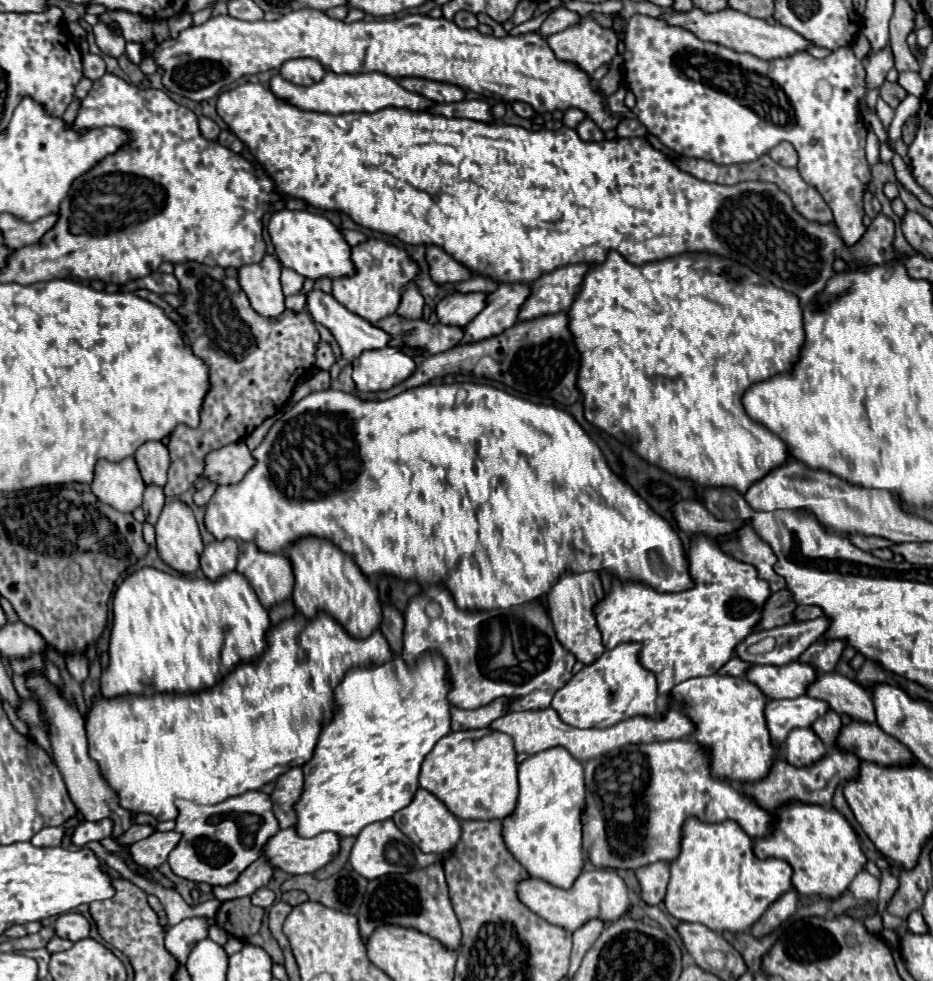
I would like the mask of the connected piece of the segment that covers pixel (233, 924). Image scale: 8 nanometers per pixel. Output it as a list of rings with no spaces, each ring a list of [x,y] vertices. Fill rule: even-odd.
[[[250,898],[222,902],[216,912],[216,924],[234,938],[248,938],[260,928],[260,908],[250,904]]]

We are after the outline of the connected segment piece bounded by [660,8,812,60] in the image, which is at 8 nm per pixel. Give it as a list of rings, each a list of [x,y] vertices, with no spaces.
[[[692,8],[690,12],[672,12],[666,10],[662,16],[662,20],[666,20],[672,26],[682,26],[688,28],[690,32],[694,32],[700,40],[708,40],[708,42],[716,42],[720,46],[732,48],[736,52],[748,52],[754,54],[760,60],[776,60],[776,58],[788,58],[796,52],[806,52],[812,42],[806,40],[804,36],[800,36],[798,32],[782,26],[782,24],[768,24],[766,20],[760,18],[752,18],[748,14],[736,12],[732,8],[716,12],[716,14],[704,14],[698,8]]]

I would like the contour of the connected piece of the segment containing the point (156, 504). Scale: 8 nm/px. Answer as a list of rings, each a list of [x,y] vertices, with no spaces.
[[[146,484],[146,490],[144,490],[144,502],[142,502],[142,508],[144,508],[144,514],[146,514],[146,520],[150,524],[156,524],[160,512],[162,512],[162,506],[164,506],[164,492],[160,486],[156,484]]]

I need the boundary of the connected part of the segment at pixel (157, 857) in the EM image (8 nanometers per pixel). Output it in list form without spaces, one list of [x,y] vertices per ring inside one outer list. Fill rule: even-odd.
[[[156,830],[152,836],[140,842],[134,842],[128,848],[128,852],[138,866],[146,870],[156,870],[160,864],[166,862],[168,854],[178,844],[178,840],[180,840],[178,832],[158,832]]]

